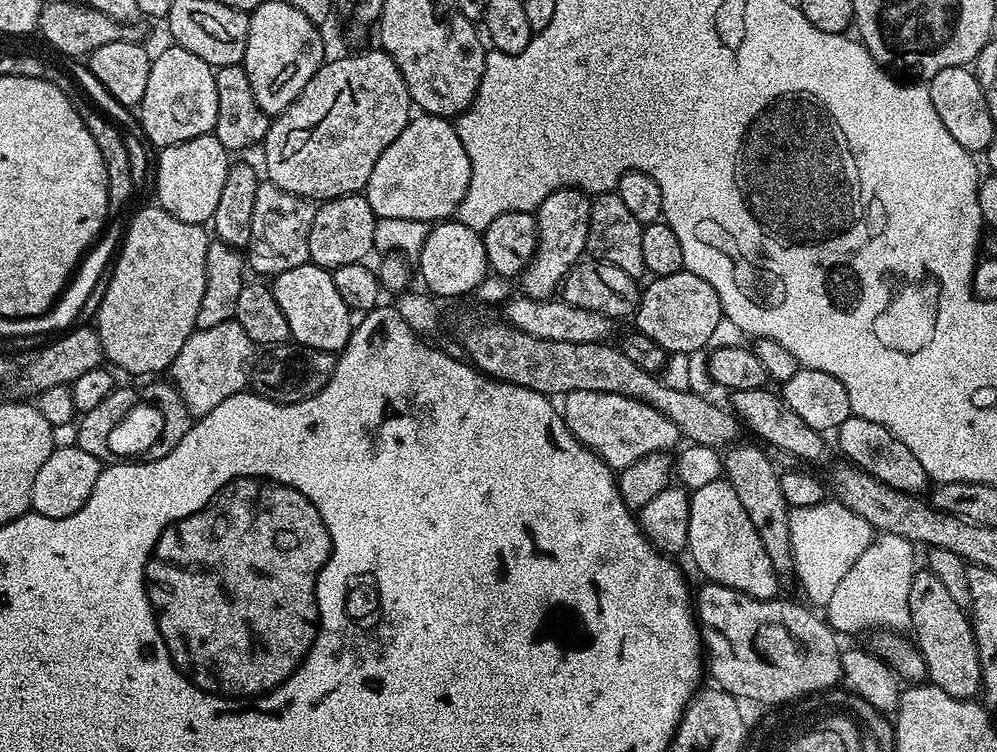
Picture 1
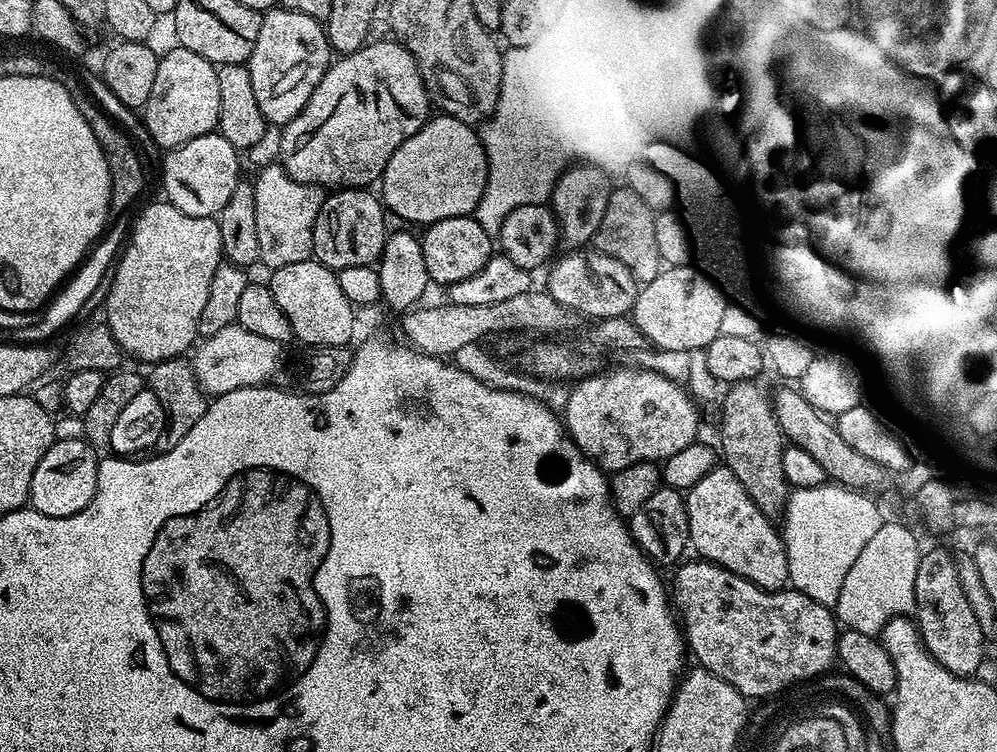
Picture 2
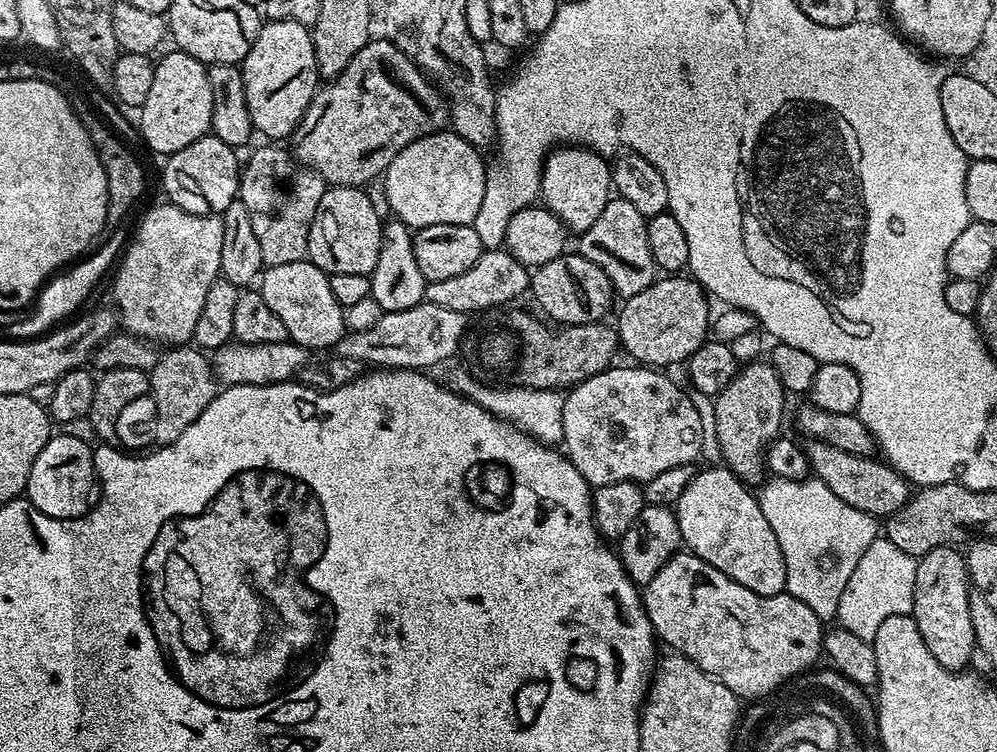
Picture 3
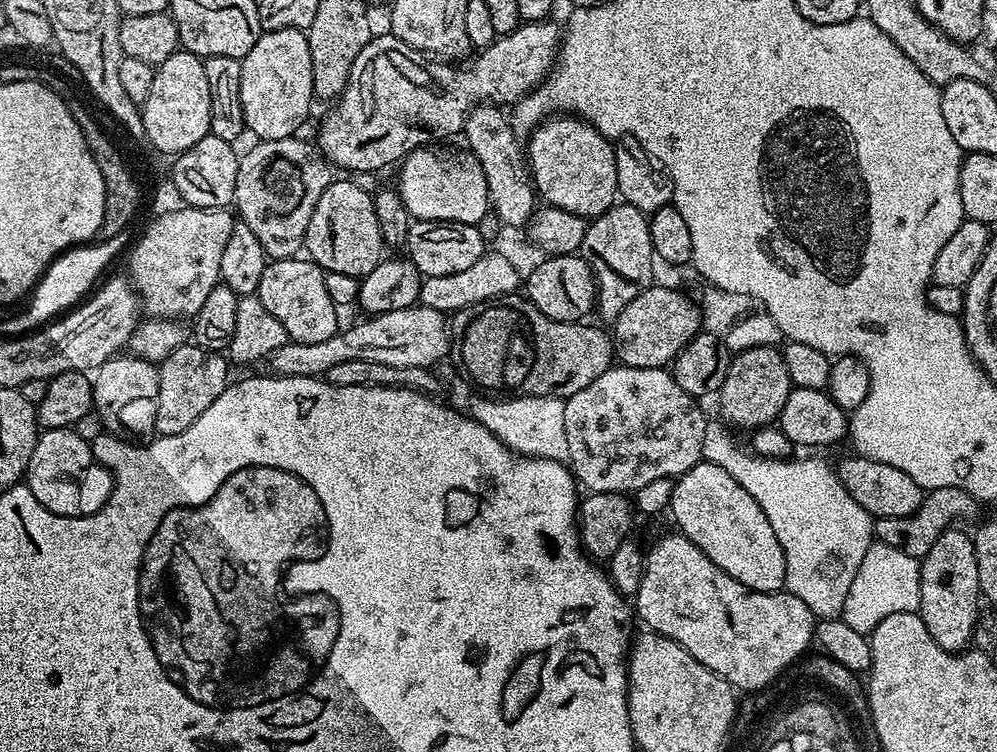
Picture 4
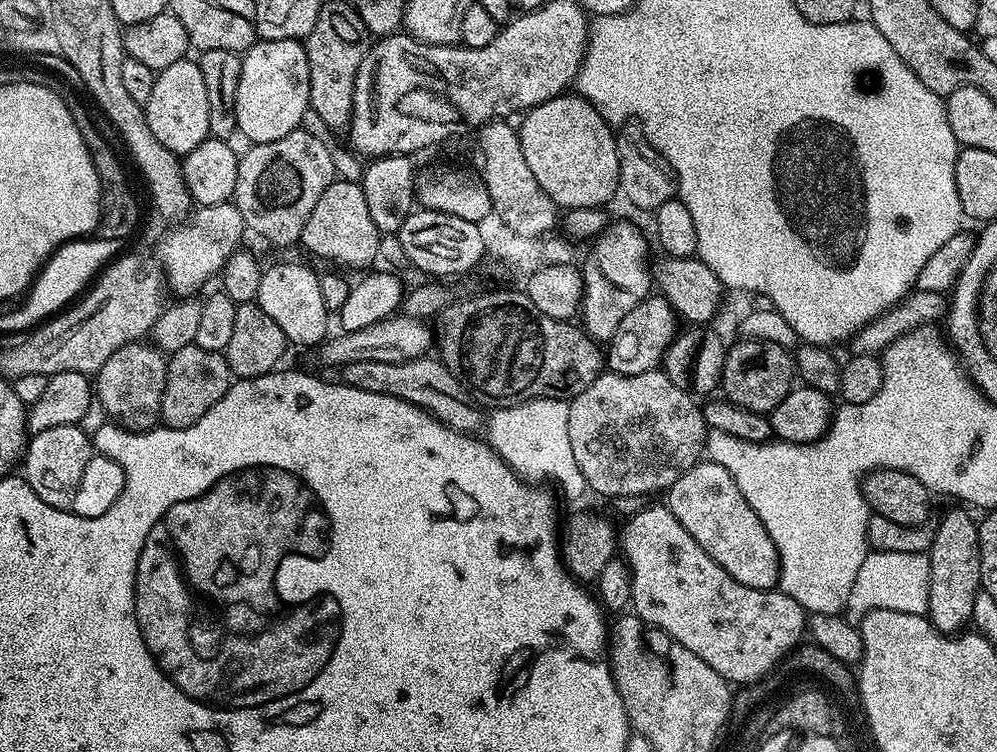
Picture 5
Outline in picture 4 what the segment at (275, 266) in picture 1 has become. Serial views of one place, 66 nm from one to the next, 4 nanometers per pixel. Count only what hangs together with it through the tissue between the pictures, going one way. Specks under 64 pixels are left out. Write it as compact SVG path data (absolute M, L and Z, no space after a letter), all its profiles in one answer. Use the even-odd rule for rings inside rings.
M287 136L281 140L261 140L253 143L248 153L240 156L234 208L242 223L254 230L254 238L262 242L262 250L272 260L291 260L303 249L306 226L310 226L310 214L314 214L314 206L318 206L322 190L326 190L326 186L334 179L333 169L319 147L300 139Z

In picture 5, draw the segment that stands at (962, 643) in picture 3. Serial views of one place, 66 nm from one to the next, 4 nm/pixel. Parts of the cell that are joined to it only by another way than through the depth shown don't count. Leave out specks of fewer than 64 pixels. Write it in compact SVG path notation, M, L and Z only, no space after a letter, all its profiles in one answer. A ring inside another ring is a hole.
M956 506L952 508L940 520L940 525L935 525L932 546L930 549L930 559L932 568L930 570L929 584L929 606L926 613L932 625L938 631L945 634L956 634L961 631L973 619L973 608L977 593L981 591L980 583L980 543L978 542L978 524L967 512L967 507Z

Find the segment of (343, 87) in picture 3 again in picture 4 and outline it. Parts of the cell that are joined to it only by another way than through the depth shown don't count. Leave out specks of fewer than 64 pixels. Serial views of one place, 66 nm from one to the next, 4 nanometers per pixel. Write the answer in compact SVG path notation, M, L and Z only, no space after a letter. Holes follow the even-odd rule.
M551 19L539 20L537 24L521 23L510 35L491 41L481 56L473 55L463 66L429 58L425 53L414 51L397 36L373 35L354 59L344 92L331 105L333 108L329 110L328 117L320 124L320 152L329 165L345 168L348 171L345 173L376 172L387 164L403 161L416 148L447 141L444 139L455 132L456 135L463 133L468 114L477 104L487 102L497 106L515 106L529 92L540 87L553 71L562 43L562 28L552 23Z

